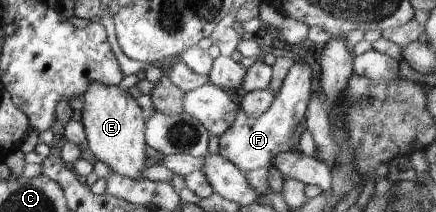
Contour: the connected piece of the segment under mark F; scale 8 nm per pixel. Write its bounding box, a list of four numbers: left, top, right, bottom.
[219,58,312,194]

